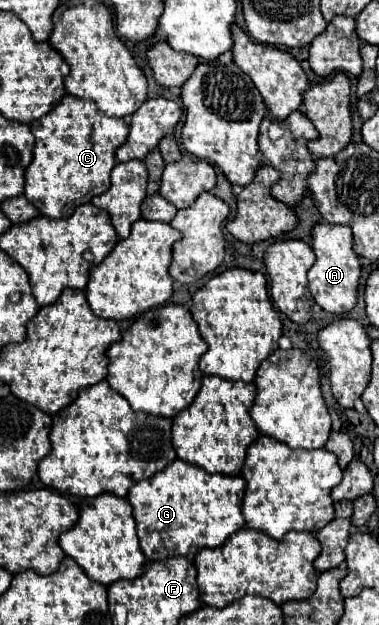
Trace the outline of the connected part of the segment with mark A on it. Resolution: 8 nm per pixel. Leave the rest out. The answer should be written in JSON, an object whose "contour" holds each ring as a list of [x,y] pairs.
{"contour":[[[317,223],[311,231],[311,247],[315,251],[315,263],[307,273],[309,279],[309,291],[315,299],[315,303],[329,311],[329,313],[347,313],[355,307],[355,293],[359,285],[361,265],[357,261],[357,255],[351,247],[353,235],[351,229],[345,225],[331,225],[331,223]]]}

